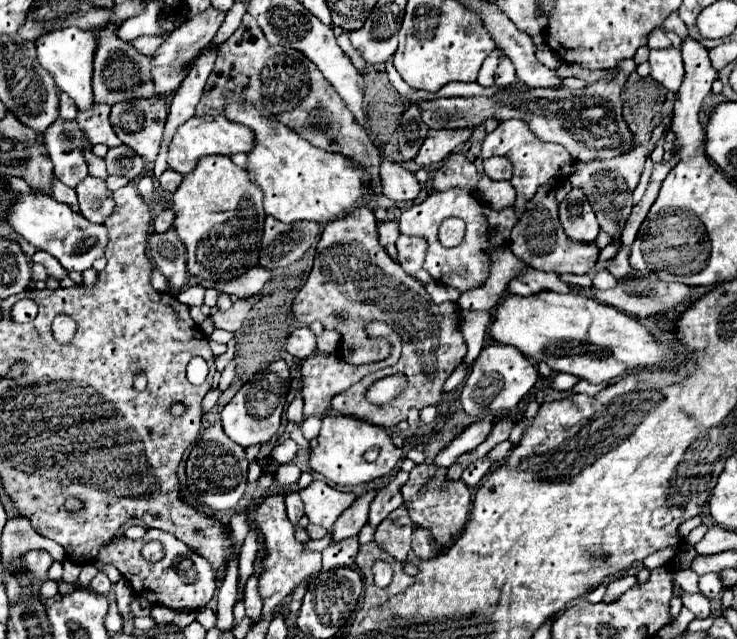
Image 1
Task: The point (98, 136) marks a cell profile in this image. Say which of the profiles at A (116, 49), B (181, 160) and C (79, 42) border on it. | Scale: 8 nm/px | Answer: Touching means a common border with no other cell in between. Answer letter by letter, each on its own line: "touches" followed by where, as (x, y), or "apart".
A: touches (102, 103)
B: apart
C: touches (87, 109)

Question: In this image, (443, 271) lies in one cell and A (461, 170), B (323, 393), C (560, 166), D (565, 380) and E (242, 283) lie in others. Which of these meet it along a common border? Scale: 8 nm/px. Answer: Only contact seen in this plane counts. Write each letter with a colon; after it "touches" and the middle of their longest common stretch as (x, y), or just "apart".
A: touches (457, 188)
B: apart
C: touches (515, 212)
D: apart
E: apart

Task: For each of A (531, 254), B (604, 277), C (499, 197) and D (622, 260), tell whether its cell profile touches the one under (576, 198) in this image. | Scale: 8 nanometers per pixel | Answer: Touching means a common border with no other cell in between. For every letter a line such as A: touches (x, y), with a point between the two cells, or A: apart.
A: touches (566, 232)
B: apart
C: apart
D: apart

